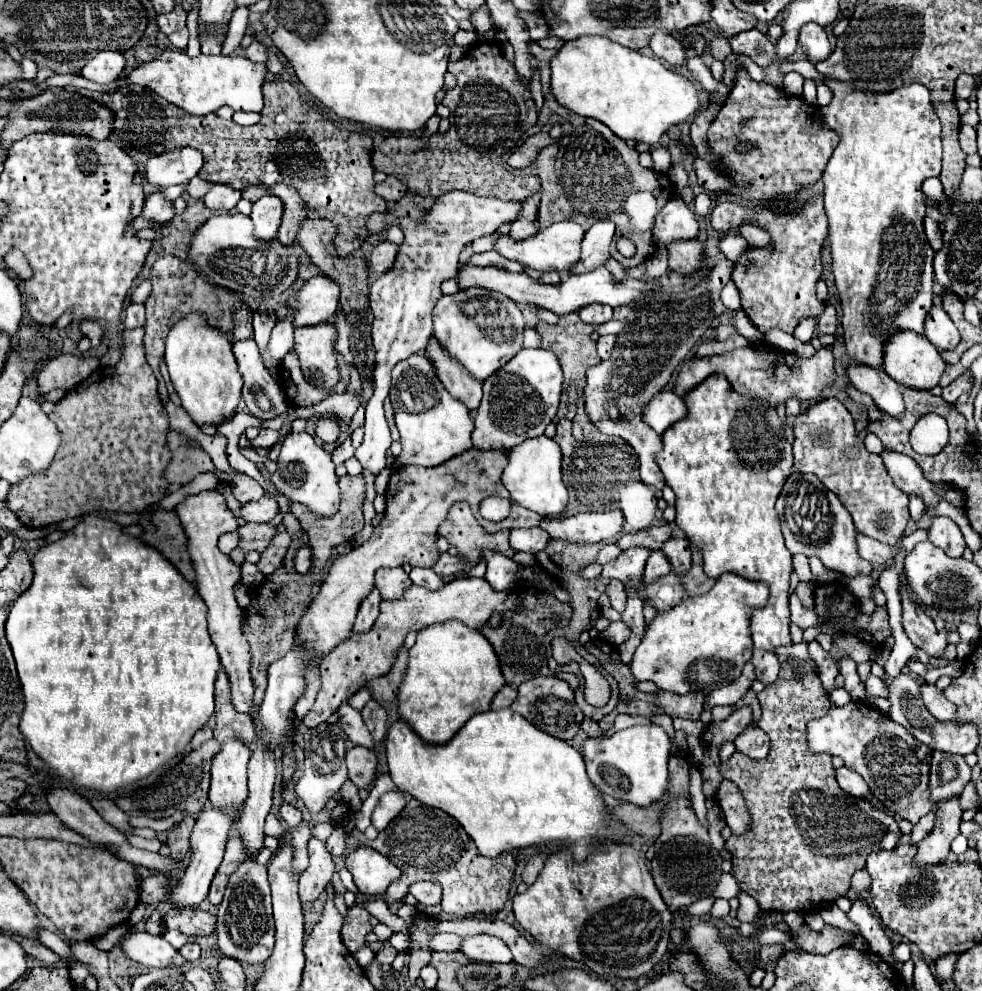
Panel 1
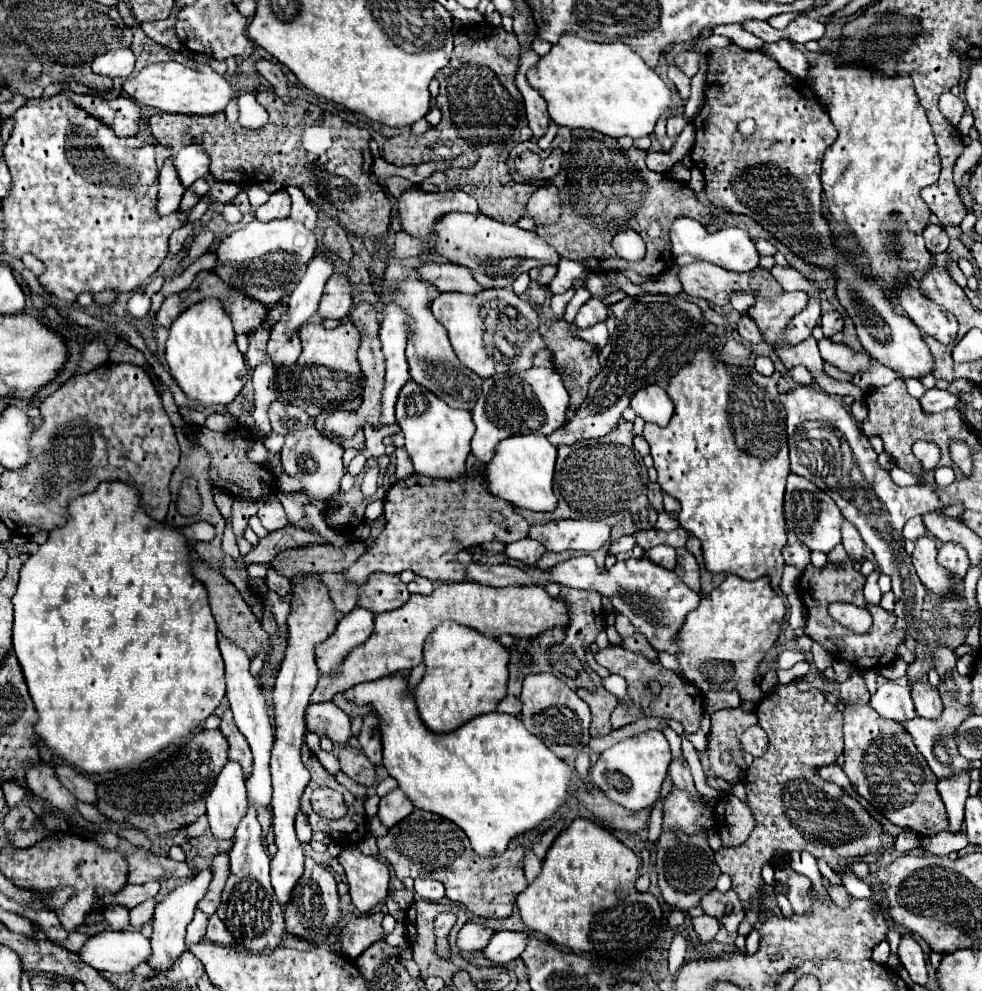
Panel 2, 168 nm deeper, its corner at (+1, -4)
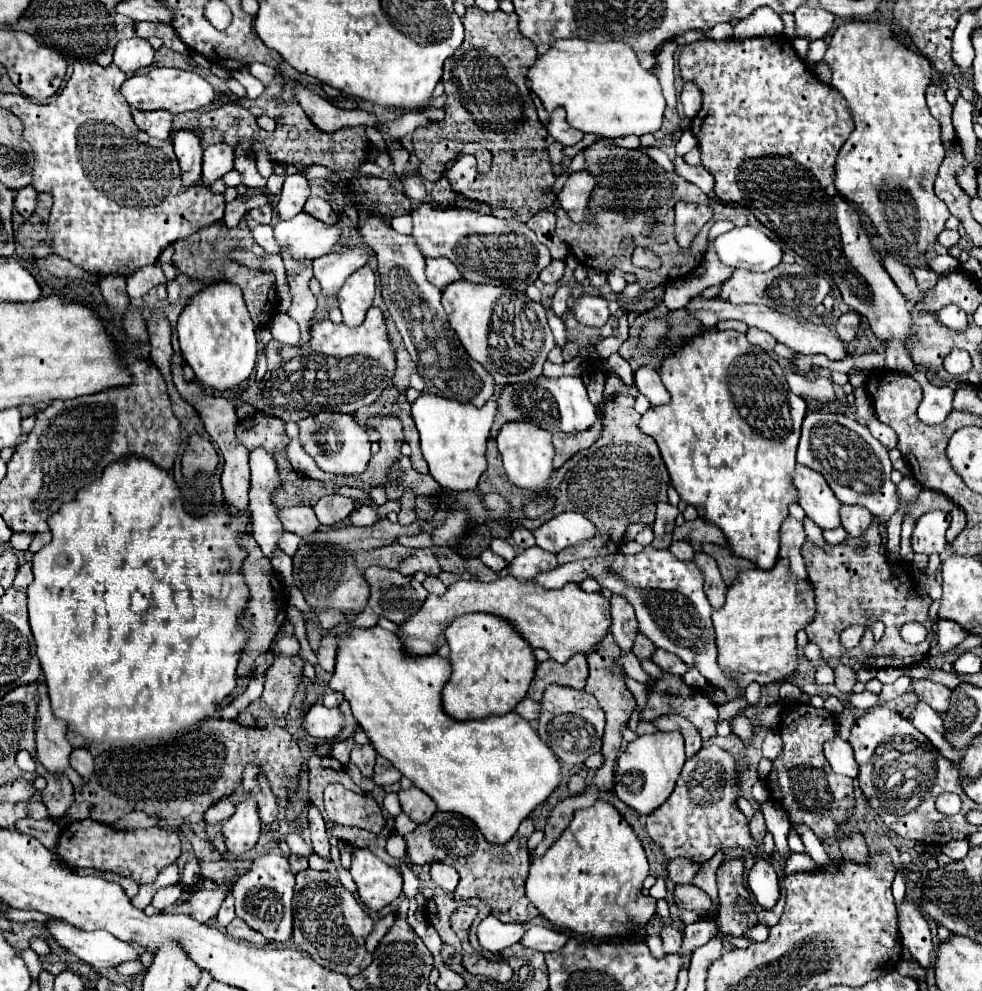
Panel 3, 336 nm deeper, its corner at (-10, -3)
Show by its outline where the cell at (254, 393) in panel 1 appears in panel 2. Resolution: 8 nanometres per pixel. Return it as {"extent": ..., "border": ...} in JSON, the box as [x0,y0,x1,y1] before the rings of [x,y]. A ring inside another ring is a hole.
{"extent":[267,402,343,502],"border":[[[271,402],[267,408],[271,426],[275,432],[281,432],[287,438],[287,444],[281,450],[281,464],[283,470],[291,476],[297,478],[303,484],[303,494],[311,502],[323,502],[329,500],[329,496],[339,492],[339,480],[343,476],[343,448],[339,440],[331,440],[323,436],[321,432],[315,430],[313,418],[309,418],[301,408],[293,406],[283,406],[279,402]]]}

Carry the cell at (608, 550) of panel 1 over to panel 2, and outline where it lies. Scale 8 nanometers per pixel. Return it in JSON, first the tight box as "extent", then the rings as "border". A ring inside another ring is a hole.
{"extent":[609,536,635,556],"border":[[[623,536],[623,538],[615,540],[615,542],[611,542],[609,554],[611,554],[611,556],[617,556],[619,552],[629,552],[633,546],[635,546],[635,538],[633,538],[633,536]]]}

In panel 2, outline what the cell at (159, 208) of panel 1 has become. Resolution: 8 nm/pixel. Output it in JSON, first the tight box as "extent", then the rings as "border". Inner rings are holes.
{"extent":[157,160,185,216],"border":[[[167,160],[161,168],[159,174],[159,194],[157,194],[157,214],[159,216],[169,216],[173,212],[177,212],[181,196],[183,196],[185,188],[181,186],[177,172],[173,170],[171,160]]]}

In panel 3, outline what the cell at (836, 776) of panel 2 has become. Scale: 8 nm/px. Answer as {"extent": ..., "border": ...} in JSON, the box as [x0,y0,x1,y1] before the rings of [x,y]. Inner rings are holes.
{"extent":[824,735,858,779],"border":[[[836,735],[828,743],[824,743],[824,755],[826,755],[826,759],[828,759],[834,773],[848,775],[848,777],[856,779],[858,763],[856,763],[856,759],[852,755],[852,747],[850,747],[848,741],[844,741],[844,739],[840,739]]]}

